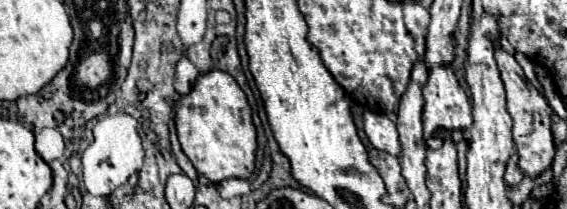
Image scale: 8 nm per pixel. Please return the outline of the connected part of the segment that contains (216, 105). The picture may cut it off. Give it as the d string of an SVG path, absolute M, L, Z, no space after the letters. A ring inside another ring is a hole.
M219 70L199 76L193 90L175 102L175 124L185 156L211 184L219 184L225 178L251 178L255 170L257 130L251 106L233 76Z

